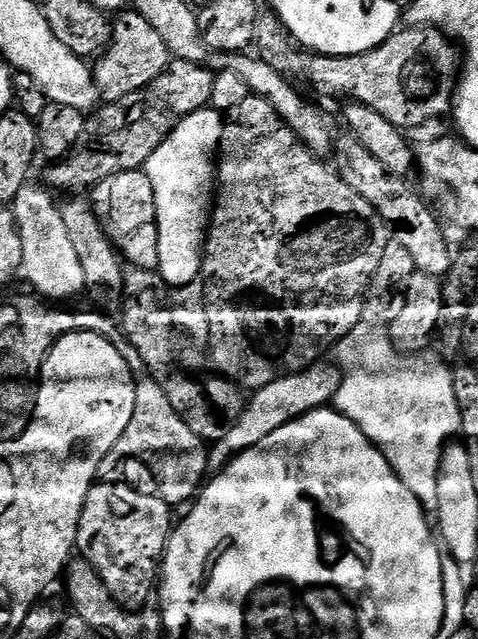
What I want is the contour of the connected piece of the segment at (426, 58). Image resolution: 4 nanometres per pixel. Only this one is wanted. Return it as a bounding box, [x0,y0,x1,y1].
[300,25,462,129]

